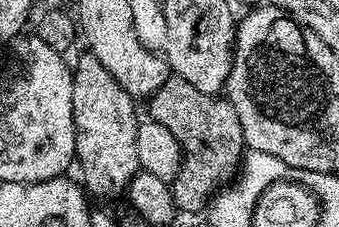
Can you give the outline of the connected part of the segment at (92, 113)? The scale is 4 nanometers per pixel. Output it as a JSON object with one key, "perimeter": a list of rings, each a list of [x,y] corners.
{"perimeter":[[[82,53],[77,64],[72,64],[71,70],[71,105],[77,150],[75,159],[78,164],[81,162],[80,182],[90,196],[124,196],[141,166],[137,144],[138,104],[133,96],[125,92],[123,85],[119,85],[119,81],[115,81],[115,77],[103,69],[103,64],[94,55]]]}

